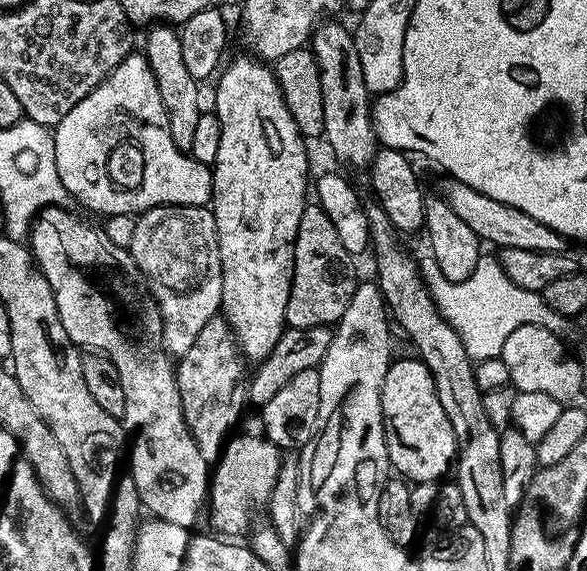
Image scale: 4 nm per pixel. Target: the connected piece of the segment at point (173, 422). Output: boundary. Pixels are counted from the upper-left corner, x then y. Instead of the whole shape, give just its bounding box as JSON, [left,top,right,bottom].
[29,205,209,530]

